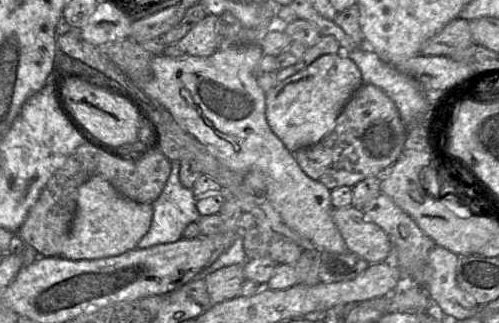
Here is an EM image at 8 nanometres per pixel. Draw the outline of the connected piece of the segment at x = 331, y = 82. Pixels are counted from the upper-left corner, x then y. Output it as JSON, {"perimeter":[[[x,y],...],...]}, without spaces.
{"perimeter":[[[323,55],[265,93],[267,123],[290,152],[313,146],[334,129],[339,114],[362,84],[361,72],[351,59]]]}

